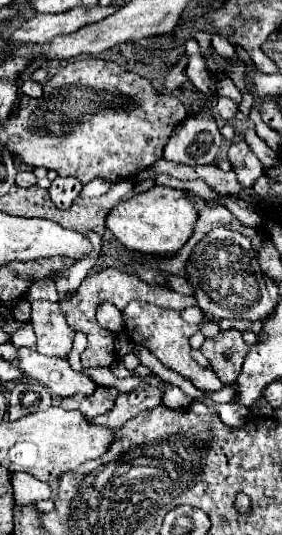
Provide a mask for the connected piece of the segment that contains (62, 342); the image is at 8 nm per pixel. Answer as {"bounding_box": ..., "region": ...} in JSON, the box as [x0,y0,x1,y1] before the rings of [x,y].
{"bounding_box":[32,301,74,359],"region":[[[32,301],[32,319],[36,333],[36,351],[48,357],[66,359],[72,349],[74,331],[66,323],[58,303],[50,301]]]}

